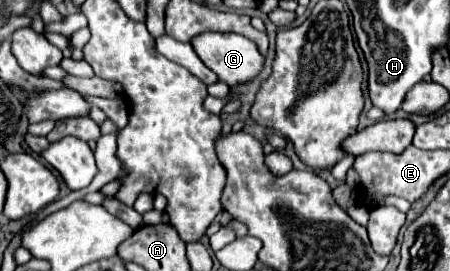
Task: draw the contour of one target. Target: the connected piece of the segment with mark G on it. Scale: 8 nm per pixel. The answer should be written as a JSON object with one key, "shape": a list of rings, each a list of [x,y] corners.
{"shape":[[[201,33],[191,41],[193,49],[197,51],[199,59],[217,73],[217,77],[227,83],[229,87],[239,87],[239,85],[247,85],[251,83],[265,67],[265,57],[261,55],[259,47],[255,41],[247,39],[245,35],[239,33]]]}

